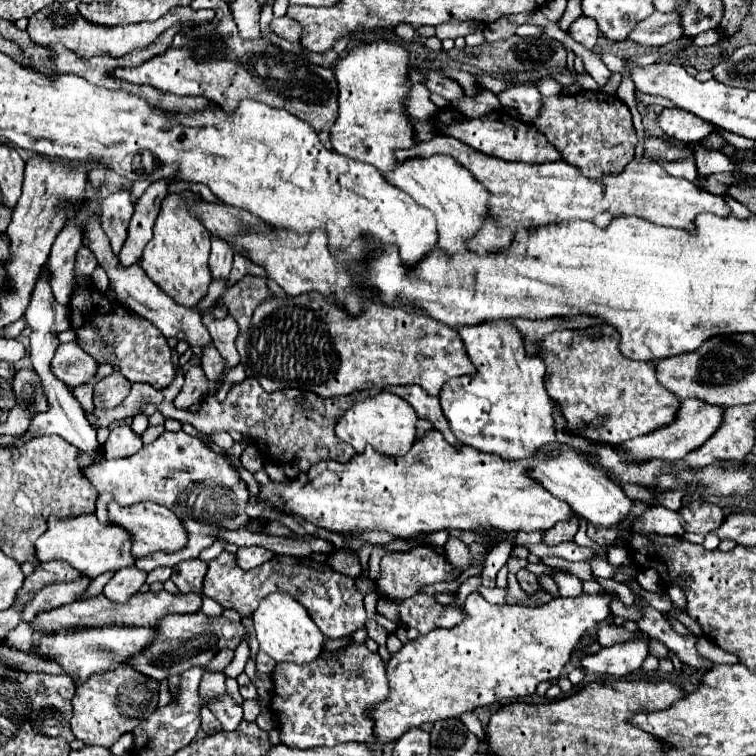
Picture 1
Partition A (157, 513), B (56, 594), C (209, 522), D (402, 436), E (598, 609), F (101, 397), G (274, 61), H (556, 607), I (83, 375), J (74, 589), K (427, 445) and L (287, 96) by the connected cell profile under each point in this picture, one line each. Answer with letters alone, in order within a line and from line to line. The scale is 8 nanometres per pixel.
A
B J
C
D
E H
F
G L
I
K

